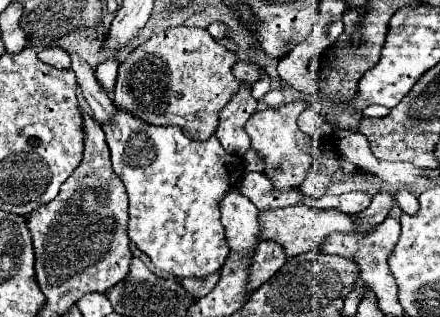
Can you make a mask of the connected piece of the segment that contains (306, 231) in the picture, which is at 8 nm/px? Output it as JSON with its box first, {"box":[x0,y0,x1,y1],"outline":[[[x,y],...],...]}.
{"box":[259,203,357,257],"outline":[[[303,203],[293,207],[283,207],[275,211],[261,211],[259,213],[261,223],[261,239],[273,239],[285,247],[285,253],[289,257],[295,257],[299,253],[317,251],[323,245],[323,239],[331,233],[353,233],[357,229],[357,217],[347,215],[343,211],[335,209],[313,209]]]}

